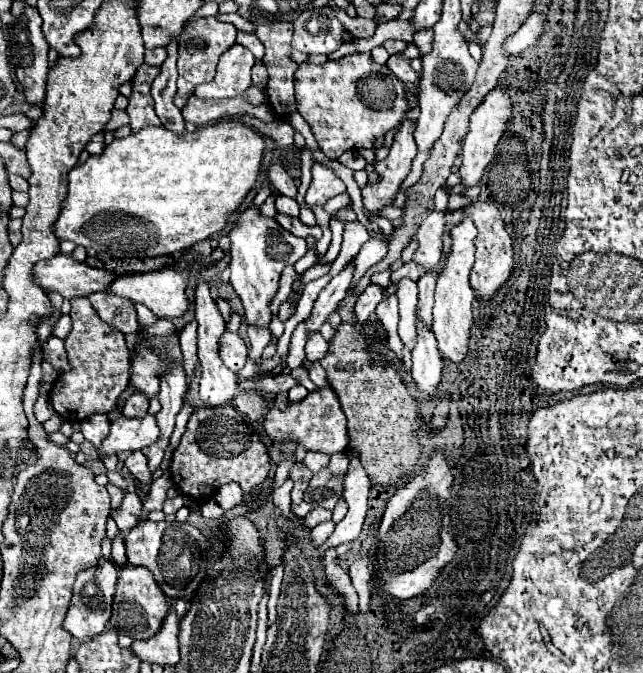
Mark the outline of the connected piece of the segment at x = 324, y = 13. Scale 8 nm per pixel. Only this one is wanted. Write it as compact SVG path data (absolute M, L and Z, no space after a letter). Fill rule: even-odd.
M331 6L301 12L293 22L293 28L291 46L307 54L329 56L343 44L343 24L337 20Z

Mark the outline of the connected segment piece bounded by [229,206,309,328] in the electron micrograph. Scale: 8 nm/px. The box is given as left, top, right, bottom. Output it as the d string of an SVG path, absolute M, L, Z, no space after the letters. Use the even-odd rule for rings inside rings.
M249 206L243 214L239 214L239 224L229 232L231 238L231 286L235 294L241 298L245 308L245 322L259 328L269 328L271 322L271 300L279 290L279 276L287 264L295 264L305 256L307 242L303 238L293 236L285 228L281 228L273 218L263 218L259 208Z

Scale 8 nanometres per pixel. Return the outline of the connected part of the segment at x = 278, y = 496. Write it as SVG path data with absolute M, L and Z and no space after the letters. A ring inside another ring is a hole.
M287 478L283 486L279 486L279 488L275 488L275 490L271 492L271 500L273 500L273 504L279 508L279 514L281 514L285 520L291 518L297 526L301 526L299 518L291 512L291 488L293 488L293 480Z

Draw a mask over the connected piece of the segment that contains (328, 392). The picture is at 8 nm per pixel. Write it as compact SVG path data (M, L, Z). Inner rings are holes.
M321 388L319 392L311 392L305 400L299 404L287 404L285 410L279 410L277 404L269 404L269 412L265 416L265 432L273 440L285 440L285 442L299 442L307 450L313 452L325 452L325 454L337 454L345 452L349 444L347 434L347 418L341 410L339 398L331 388Z

